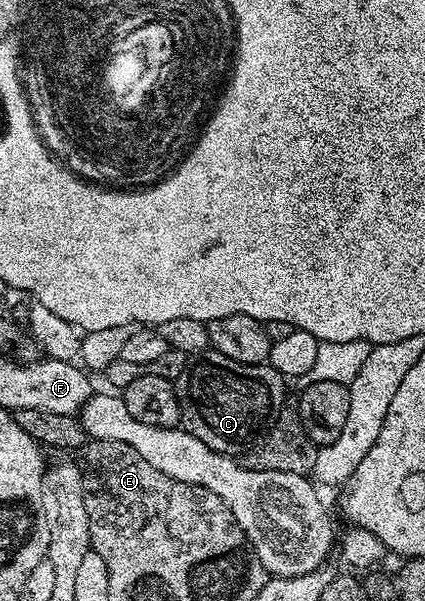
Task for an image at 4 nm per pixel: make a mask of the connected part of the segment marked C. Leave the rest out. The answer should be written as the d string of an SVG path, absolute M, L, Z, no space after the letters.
M212 349L190 358L175 386L181 427L203 441L203 445L230 457L244 456L250 447L264 439L287 403L287 380L268 362L247 365L231 361L231 357L223 357L223 353Z

